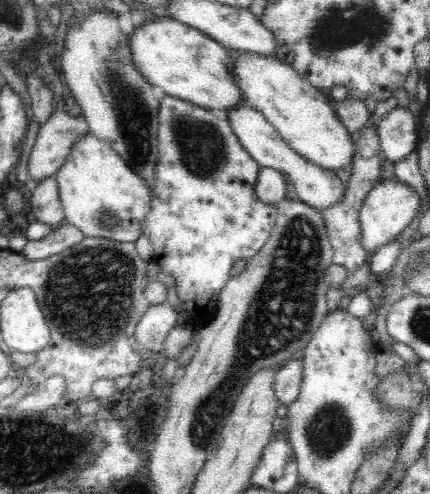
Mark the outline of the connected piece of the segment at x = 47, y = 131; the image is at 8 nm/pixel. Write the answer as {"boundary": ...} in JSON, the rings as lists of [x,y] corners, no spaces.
{"boundary":[[[54,112],[46,123],[39,126],[27,161],[27,176],[37,184],[54,177],[66,161],[74,138],[88,132],[88,123],[83,117],[72,118],[66,112]]]}

